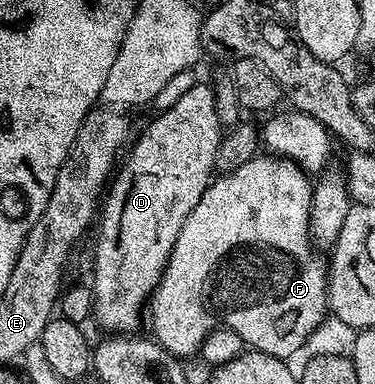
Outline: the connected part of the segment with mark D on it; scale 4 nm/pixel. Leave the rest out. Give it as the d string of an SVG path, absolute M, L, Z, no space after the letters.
M203 81L196 82L193 89L189 89L189 93L185 93L185 97L181 97L181 101L177 101L177 105L169 105L169 109L158 112L154 117L155 120L148 125L143 131L143 136L130 144L129 150L126 152L125 158L122 160L121 166L114 172L113 178L110 180L109 186L105 191L105 198L101 203L101 210L97 215L97 227L99 223L99 236L95 239L95 268L91 271L91 280L89 286L91 288L91 296L95 302L93 312L94 322L99 322L107 333L135 333L139 327L139 322L144 322L145 308L148 306L152 293L155 291L156 285L161 281L163 271L167 267L167 261L173 251L173 245L177 241L177 237L185 221L189 217L189 213L193 213L193 209L197 205L197 201L201 201L201 197L205 193L205 189L212 181L213 172L215 171L215 158L217 157L217 149L219 148L219 140L221 138L221 126L217 117L217 105L215 104L216 88L206 87Z

